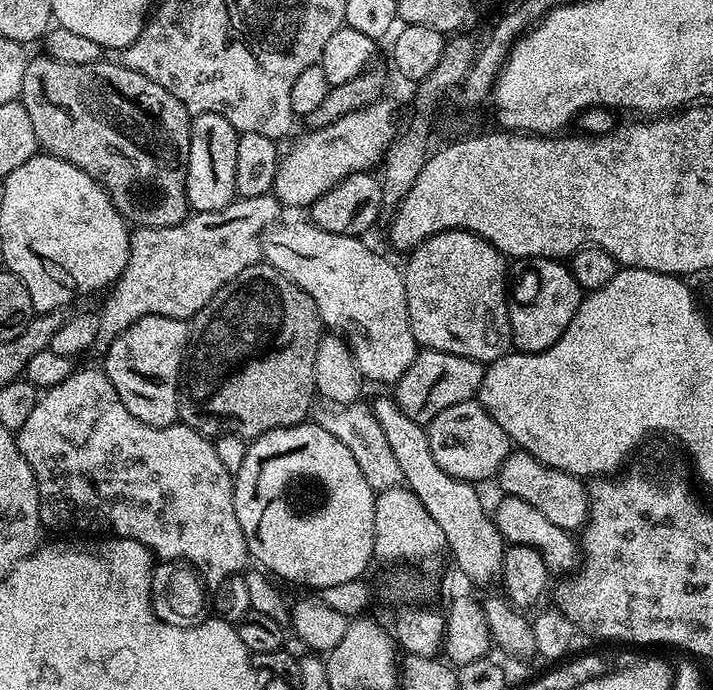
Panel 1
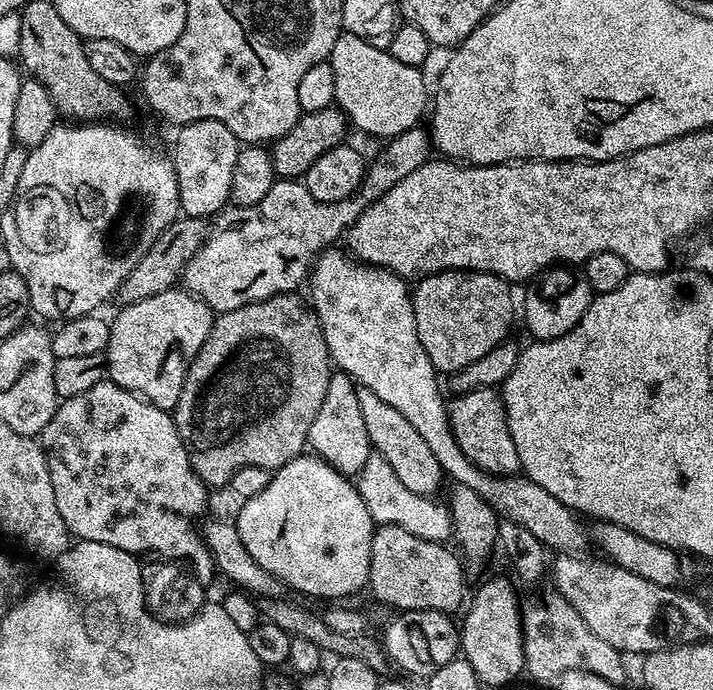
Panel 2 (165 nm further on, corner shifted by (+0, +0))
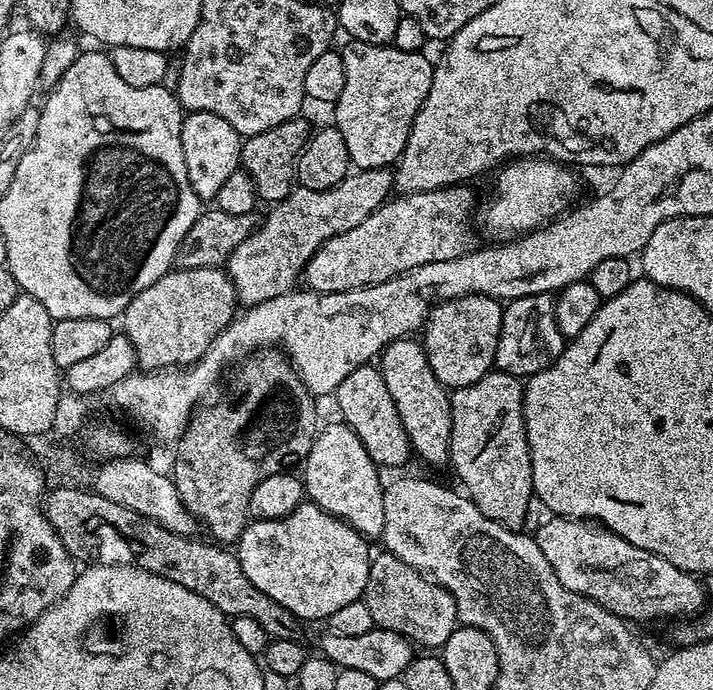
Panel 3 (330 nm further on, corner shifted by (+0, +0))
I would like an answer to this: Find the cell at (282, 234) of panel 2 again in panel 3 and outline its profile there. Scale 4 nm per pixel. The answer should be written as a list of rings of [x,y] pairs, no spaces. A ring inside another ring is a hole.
[[[391,167],[365,168],[353,171],[338,186],[323,192],[299,186],[293,187],[288,195],[275,201],[272,208],[251,232],[230,254],[226,271],[241,305],[261,304],[270,298],[293,291],[303,277],[304,268],[310,258],[330,238],[354,230],[366,222],[374,210],[378,210],[394,192],[394,172]]]

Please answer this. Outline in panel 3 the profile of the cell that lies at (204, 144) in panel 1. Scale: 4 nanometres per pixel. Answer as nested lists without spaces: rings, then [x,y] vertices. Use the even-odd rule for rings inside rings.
[[[188,112],[180,122],[182,138],[182,154],[186,158],[186,174],[190,178],[190,186],[201,201],[215,201],[218,190],[222,190],[226,178],[241,167],[240,150],[242,137],[226,118],[218,118],[218,114],[209,112]]]

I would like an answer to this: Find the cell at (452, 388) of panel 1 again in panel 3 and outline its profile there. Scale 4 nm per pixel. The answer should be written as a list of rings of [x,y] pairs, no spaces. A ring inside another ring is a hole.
[[[543,292],[537,296],[523,296],[513,300],[504,308],[495,363],[499,371],[527,378],[548,368],[560,357],[566,347],[566,338],[556,329],[556,319],[552,313],[553,303],[553,297]]]

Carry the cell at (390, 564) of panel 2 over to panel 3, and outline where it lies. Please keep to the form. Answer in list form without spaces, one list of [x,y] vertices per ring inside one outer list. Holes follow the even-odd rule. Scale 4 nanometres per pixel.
[[[384,550],[381,553],[381,556],[378,556],[378,554],[372,556],[370,574],[366,578],[366,590],[362,597],[366,602],[366,607],[370,610],[373,625],[377,628],[394,630],[398,634],[407,636],[413,645],[420,647],[421,644],[424,647],[421,649],[443,649],[446,638],[450,638],[450,634],[454,634],[454,630],[458,627],[454,598],[441,584],[425,576],[414,566],[402,562],[402,558],[398,558],[393,552]]]

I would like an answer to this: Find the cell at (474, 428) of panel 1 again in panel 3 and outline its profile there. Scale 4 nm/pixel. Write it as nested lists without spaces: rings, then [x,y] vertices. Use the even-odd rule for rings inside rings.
[[[493,370],[487,372],[478,382],[474,382],[465,388],[457,388],[451,393],[452,402],[452,433],[450,434],[450,468],[456,471],[456,476],[461,480],[463,491],[468,499],[472,500],[478,506],[478,510],[482,510],[482,514],[486,514],[486,518],[490,518],[494,522],[498,522],[504,528],[513,530],[521,527],[520,523],[528,516],[528,503],[533,503],[534,493],[532,491],[532,459],[530,458],[530,450],[528,449],[528,439],[526,438],[526,430],[524,429],[524,384],[521,377],[511,376],[508,372]]]

